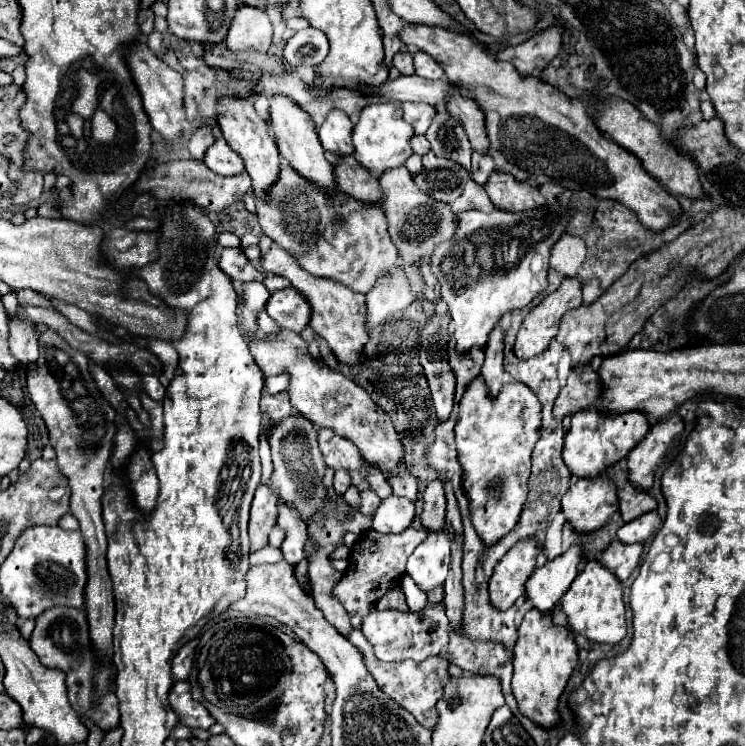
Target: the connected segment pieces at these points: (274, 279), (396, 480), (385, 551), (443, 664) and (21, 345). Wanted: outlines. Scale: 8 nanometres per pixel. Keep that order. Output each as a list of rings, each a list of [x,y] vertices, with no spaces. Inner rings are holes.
[[[268,276],[262,284],[264,284],[270,292],[276,292],[276,290],[282,290],[282,288],[290,286],[290,282],[286,282],[286,278],[282,278],[282,276]]]
[[[404,470],[402,474],[390,476],[390,486],[394,488],[394,494],[398,496],[406,496],[412,502],[416,502],[416,494],[418,494],[418,480],[416,476],[412,476],[408,470]]]
[[[408,528],[402,534],[380,534],[376,530],[366,530],[358,536],[352,552],[350,552],[350,566],[340,578],[338,586],[334,586],[334,598],[346,606],[346,612],[366,616],[376,608],[376,602],[392,588],[400,588],[402,576],[406,572],[406,560],[414,552],[418,544],[426,540],[428,530]]]
[[[352,630],[350,634],[350,642],[354,642],[354,646],[358,646],[358,650],[362,650],[362,656],[366,658],[366,666],[370,670],[370,674],[374,676],[376,684],[380,686],[380,690],[384,694],[388,694],[394,702],[398,702],[398,706],[402,706],[404,710],[408,710],[410,714],[414,714],[414,718],[428,730],[434,730],[436,722],[438,722],[438,712],[436,712],[436,702],[438,698],[442,698],[442,690],[446,686],[446,682],[450,680],[448,674],[448,660],[444,656],[430,656],[424,662],[414,662],[414,660],[402,660],[402,662],[380,662],[374,656],[372,646],[366,642],[362,630]]]
[[[26,318],[10,320],[10,352],[20,360],[22,366],[28,366],[28,362],[36,360],[40,354],[38,332]]]

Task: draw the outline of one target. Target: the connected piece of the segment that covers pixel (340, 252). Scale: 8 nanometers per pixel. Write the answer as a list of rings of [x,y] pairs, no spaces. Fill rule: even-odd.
[[[282,166],[278,182],[270,188],[270,202],[256,198],[256,212],[262,232],[300,260],[304,270],[340,282],[354,292],[366,294],[398,258],[398,250],[390,240],[388,222],[380,206],[364,204],[346,194],[344,200],[338,194],[328,202],[326,194],[316,190],[290,166]],[[336,214],[342,214],[342,222],[334,222]]]

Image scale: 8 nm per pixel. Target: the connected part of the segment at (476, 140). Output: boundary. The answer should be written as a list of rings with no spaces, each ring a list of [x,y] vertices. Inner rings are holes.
[[[454,94],[454,98],[450,98],[446,108],[462,124],[472,150],[488,150],[490,148],[484,114],[472,98],[462,98],[460,94]]]

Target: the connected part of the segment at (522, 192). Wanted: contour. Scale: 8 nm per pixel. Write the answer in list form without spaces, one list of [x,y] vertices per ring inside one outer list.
[[[494,172],[486,182],[486,194],[494,202],[496,208],[508,210],[508,212],[520,212],[520,210],[534,210],[538,206],[546,206],[546,198],[530,186],[528,182],[518,182],[516,178]]]

